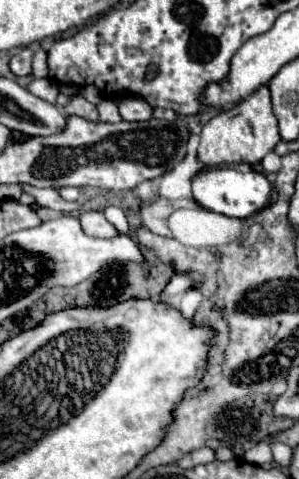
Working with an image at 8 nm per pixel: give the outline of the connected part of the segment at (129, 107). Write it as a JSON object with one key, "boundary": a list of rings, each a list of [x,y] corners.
{"boundary":[[[127,97],[121,105],[119,105],[119,113],[125,121],[147,121],[151,119],[151,105],[143,99],[135,99],[135,97]]]}

